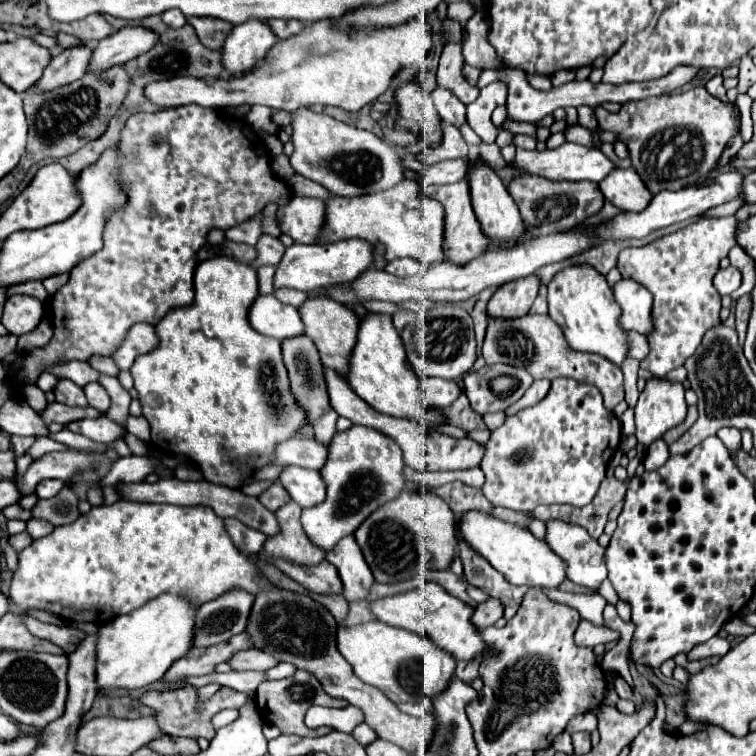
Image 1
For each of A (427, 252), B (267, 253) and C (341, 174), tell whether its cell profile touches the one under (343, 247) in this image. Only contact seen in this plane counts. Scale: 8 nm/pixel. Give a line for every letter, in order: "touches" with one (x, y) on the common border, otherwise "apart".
A: touches (347, 238)
B: touches (281, 257)
C: apart

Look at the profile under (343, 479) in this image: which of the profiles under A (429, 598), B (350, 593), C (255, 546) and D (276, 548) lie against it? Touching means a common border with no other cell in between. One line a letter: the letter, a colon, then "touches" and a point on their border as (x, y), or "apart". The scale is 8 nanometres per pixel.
A: apart
B: touches (338, 541)
C: apart
D: touches (307, 534)

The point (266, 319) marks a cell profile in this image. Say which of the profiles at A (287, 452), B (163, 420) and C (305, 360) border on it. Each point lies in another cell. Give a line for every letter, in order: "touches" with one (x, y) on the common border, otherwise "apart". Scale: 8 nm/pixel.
A: apart
B: touches (256, 329)
C: touches (294, 337)

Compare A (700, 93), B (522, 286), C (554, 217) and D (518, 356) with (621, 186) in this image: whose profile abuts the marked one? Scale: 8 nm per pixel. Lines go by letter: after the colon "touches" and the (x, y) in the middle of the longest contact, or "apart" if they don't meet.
A: touches (642, 180)
B: apart
C: touches (602, 193)
D: apart

